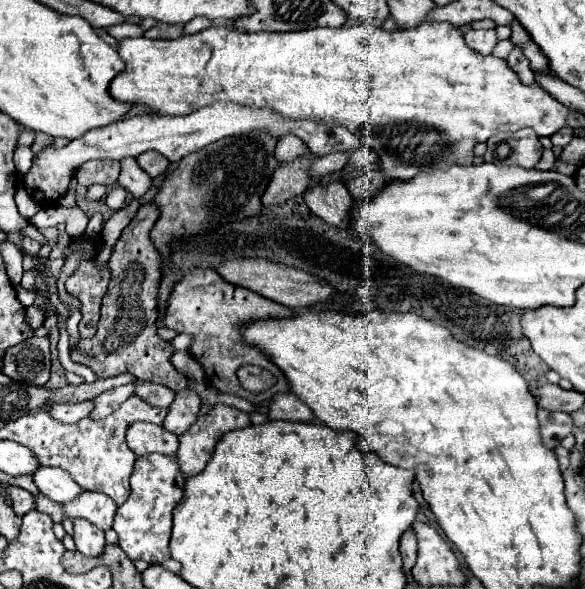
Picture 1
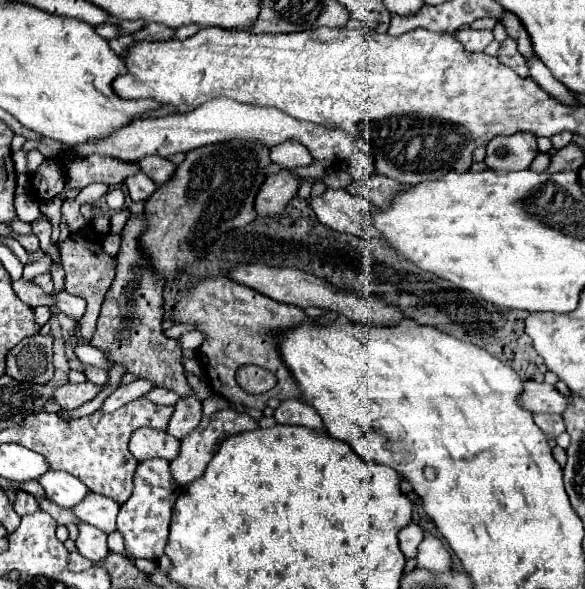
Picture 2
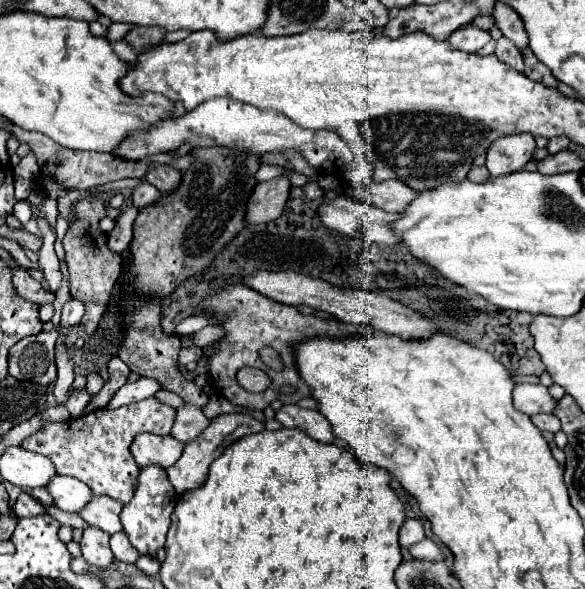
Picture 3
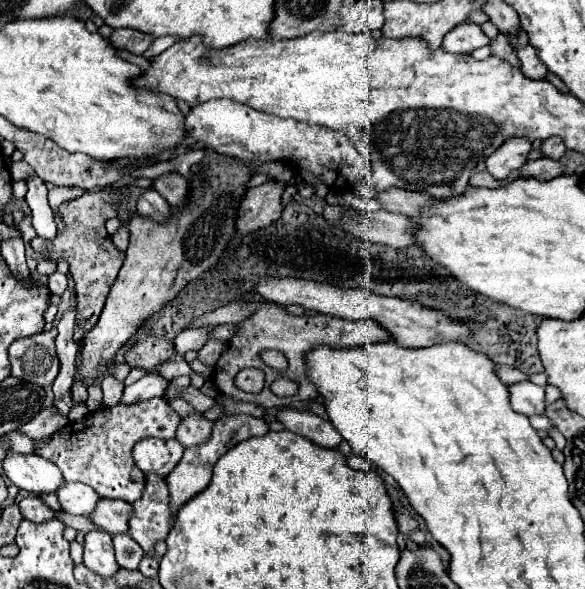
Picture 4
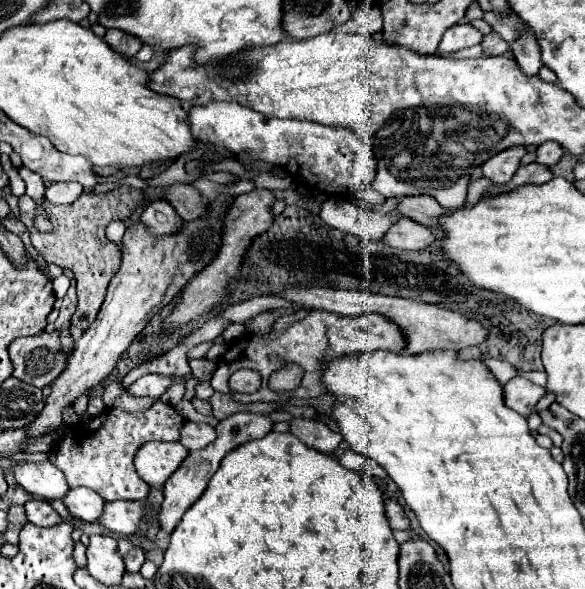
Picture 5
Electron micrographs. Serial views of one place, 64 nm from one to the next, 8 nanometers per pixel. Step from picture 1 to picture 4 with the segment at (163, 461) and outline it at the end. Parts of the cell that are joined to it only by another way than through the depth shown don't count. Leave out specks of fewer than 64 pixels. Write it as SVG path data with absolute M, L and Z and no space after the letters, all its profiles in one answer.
M146 476L144 496L132 504L134 514L130 520L130 536L150 552L158 540L164 540L170 530L168 516L168 486L156 476Z

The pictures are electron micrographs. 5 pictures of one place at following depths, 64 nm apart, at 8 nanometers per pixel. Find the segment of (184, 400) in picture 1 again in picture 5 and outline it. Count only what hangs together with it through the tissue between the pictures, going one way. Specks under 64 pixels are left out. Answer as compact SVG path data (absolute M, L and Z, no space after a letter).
M186 422L182 428L182 438L180 444L188 450L200 450L208 446L210 442L216 440L216 430L208 424L196 424L196 422Z

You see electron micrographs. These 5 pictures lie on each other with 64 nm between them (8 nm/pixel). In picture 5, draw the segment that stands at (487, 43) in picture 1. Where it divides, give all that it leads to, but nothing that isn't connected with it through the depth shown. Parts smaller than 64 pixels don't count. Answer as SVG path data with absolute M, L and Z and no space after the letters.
M460 22L460 24L454 24L452 28L448 28L444 32L444 36L438 44L438 50L440 52L456 52L456 50L462 50L462 48L480 44L480 40L482 40L482 32L478 32L468 22Z

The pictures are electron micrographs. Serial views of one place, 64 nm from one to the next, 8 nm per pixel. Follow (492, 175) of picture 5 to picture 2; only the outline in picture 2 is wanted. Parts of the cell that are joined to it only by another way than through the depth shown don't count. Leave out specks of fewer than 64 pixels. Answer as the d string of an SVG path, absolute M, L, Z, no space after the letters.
M530 132L496 136L486 146L484 164L494 172L526 170L536 154L538 154L536 136L532 136Z

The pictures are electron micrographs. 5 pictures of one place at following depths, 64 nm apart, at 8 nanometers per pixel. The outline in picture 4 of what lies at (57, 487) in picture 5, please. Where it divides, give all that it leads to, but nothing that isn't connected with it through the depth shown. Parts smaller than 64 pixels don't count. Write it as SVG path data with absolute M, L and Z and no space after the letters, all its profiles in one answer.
M8 454L2 464L6 478L26 492L56 494L64 486L60 468L38 454Z

